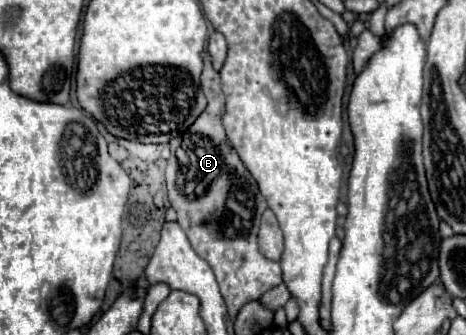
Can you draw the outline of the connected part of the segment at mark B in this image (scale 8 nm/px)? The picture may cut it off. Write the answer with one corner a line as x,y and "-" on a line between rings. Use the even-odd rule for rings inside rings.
207,50
201,52
201,58
201,84
207,96
207,108
189,130
173,142
173,156
169,158
165,178
169,202
177,212
177,222
185,230
193,250
213,268
229,316
235,318
247,302
257,300
261,294
281,284
281,266
279,262
265,258
257,248
259,220
267,202
225,136
221,124
225,96
219,86
219,74
213,70

